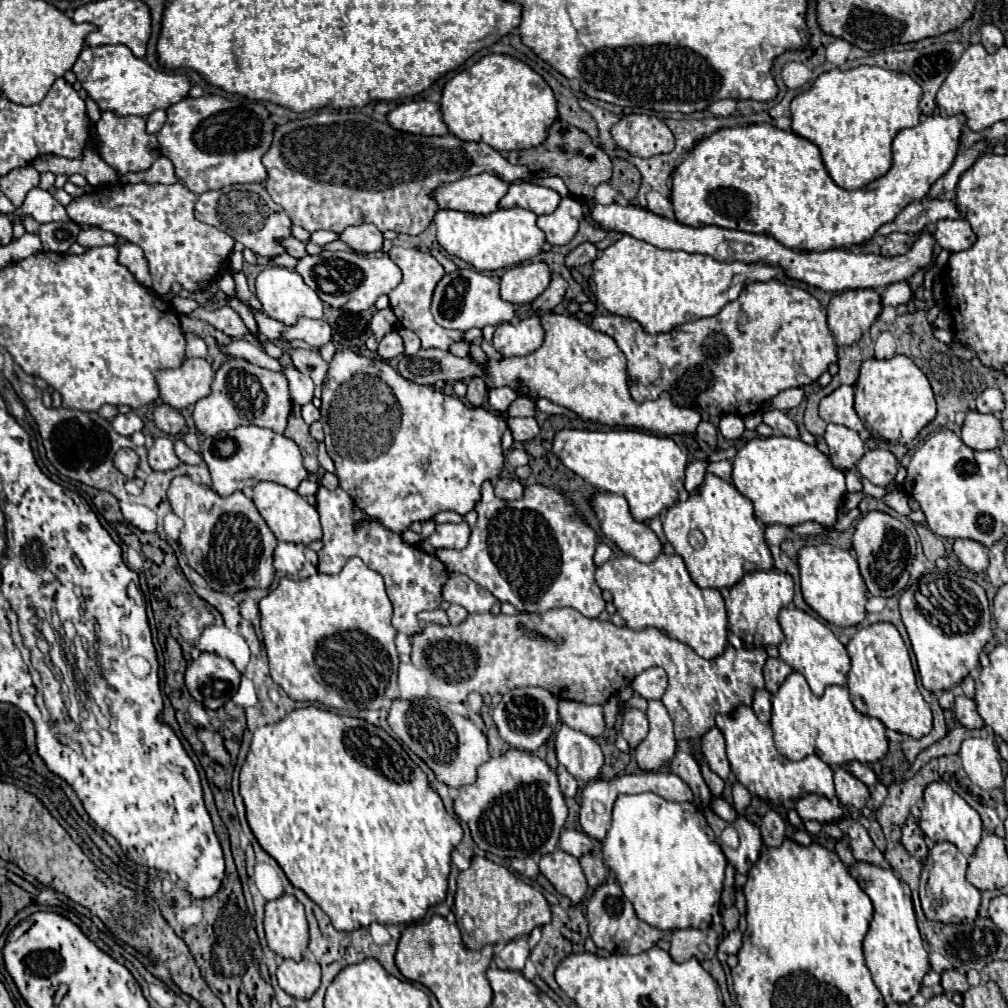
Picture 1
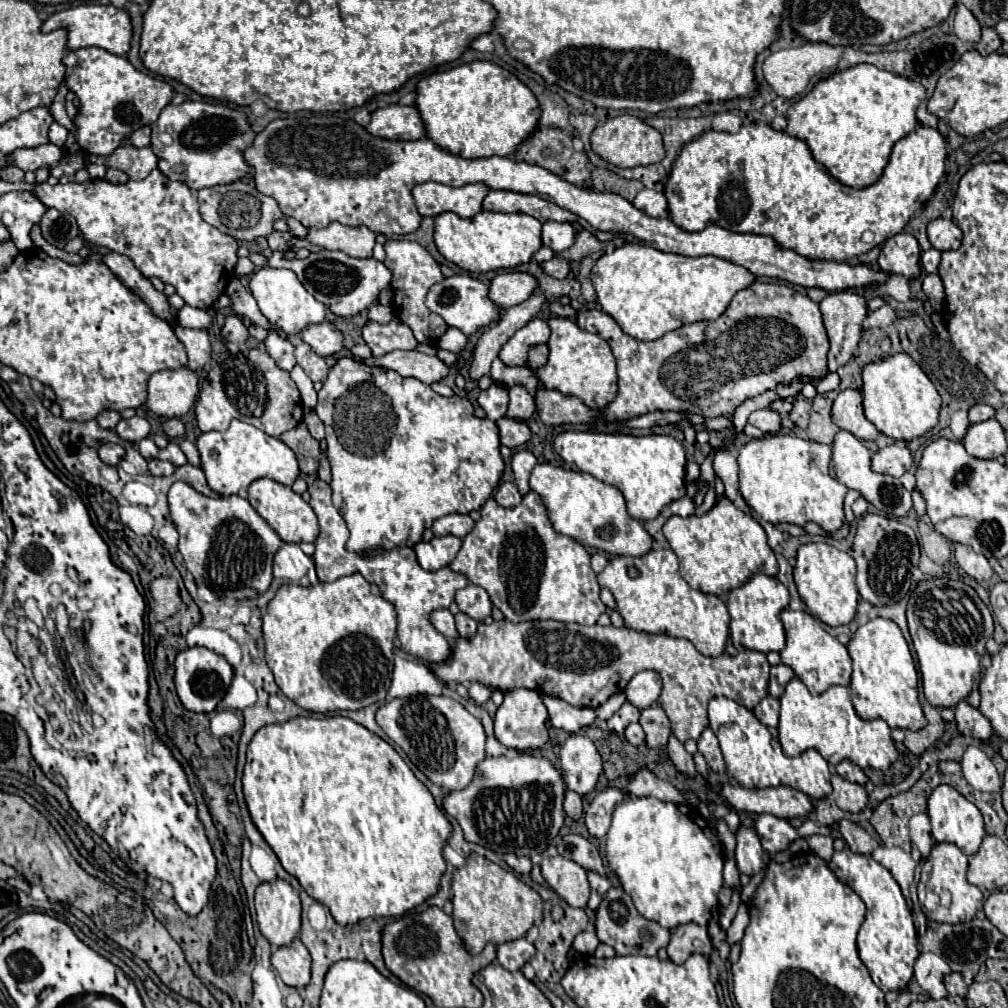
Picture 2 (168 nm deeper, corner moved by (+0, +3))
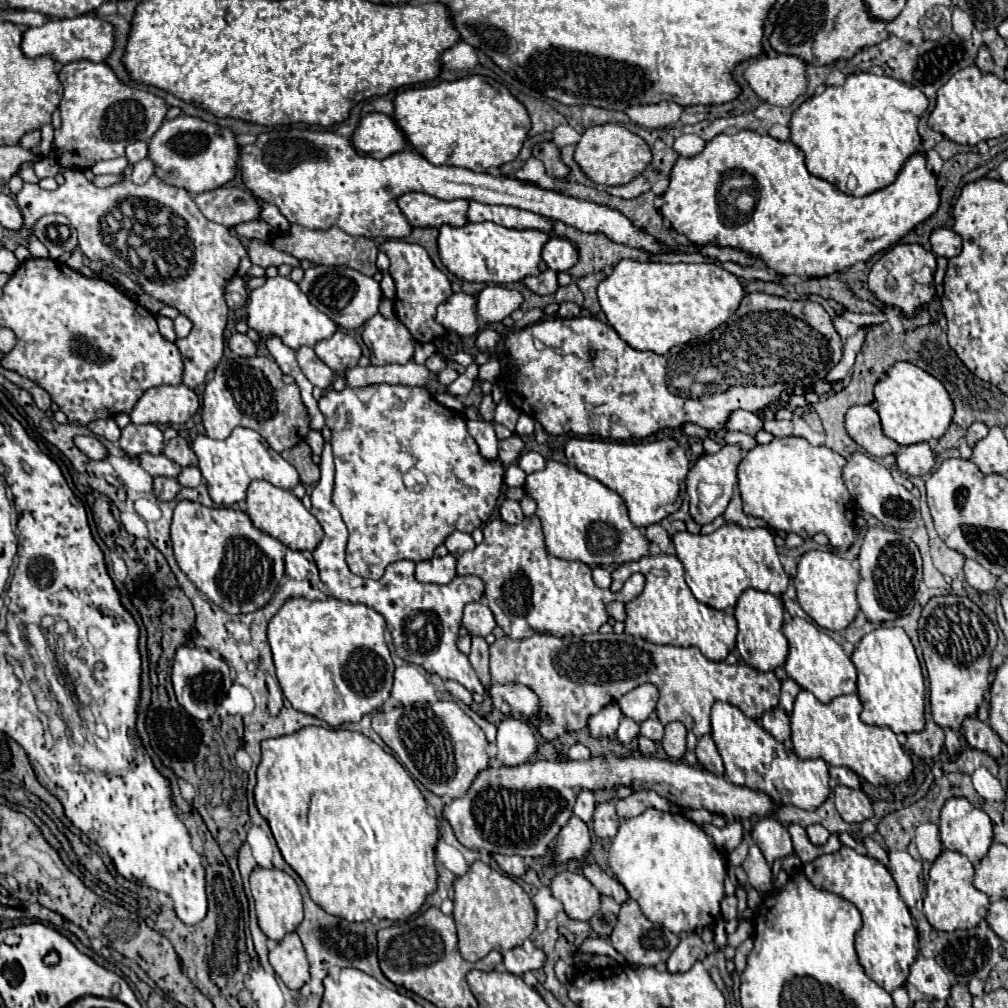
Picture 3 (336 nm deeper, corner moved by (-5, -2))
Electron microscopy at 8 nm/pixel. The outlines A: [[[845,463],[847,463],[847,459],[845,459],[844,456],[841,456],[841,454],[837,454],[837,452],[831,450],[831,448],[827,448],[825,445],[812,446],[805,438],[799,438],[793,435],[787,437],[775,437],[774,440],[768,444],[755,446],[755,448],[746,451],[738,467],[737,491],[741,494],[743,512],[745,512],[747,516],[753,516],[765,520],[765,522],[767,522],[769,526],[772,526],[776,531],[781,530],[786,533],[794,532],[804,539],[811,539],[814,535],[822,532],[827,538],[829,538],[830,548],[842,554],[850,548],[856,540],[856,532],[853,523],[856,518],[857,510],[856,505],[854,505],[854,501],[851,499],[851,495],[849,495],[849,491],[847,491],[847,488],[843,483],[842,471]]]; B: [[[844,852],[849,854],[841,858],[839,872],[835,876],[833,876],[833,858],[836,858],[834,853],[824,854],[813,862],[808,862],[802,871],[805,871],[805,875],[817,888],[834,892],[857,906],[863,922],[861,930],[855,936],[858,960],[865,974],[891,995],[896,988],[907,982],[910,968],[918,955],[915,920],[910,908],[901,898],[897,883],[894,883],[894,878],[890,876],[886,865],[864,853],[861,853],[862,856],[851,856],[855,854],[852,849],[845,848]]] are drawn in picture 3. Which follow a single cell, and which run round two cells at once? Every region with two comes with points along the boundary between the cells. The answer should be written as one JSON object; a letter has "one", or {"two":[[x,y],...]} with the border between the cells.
{"A":"one","B":"one"}

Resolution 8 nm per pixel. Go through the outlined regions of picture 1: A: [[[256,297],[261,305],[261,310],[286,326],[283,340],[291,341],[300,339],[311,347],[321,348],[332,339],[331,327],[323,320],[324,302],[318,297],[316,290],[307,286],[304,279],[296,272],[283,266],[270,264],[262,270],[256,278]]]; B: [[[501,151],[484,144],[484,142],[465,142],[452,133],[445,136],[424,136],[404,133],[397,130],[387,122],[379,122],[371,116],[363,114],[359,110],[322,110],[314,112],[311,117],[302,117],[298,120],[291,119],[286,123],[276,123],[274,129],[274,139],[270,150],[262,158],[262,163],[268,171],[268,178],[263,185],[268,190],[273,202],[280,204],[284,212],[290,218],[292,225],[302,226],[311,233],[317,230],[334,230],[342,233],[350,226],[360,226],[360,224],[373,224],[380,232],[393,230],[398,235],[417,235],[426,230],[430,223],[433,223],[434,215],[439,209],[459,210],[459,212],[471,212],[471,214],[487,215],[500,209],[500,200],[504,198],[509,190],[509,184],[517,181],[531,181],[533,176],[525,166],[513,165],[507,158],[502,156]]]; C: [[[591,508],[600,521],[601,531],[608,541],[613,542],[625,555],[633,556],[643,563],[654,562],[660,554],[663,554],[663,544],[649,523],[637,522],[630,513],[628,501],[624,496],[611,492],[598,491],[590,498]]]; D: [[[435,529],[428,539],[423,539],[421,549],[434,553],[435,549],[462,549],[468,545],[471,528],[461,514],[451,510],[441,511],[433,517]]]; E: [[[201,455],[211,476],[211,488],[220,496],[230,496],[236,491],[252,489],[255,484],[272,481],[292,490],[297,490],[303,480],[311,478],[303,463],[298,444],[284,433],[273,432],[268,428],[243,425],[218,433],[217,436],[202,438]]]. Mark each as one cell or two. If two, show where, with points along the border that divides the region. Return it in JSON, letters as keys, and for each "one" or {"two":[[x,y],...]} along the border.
{"A":{"two":[[322,319],[300,316],[292,325],[286,327]]},"B":{"two":[[509,183],[502,177],[487,171],[444,183],[432,194],[438,209]]},"C":"one","D":{"two":[[463,521],[449,522],[435,524]]},"E":"one"}

